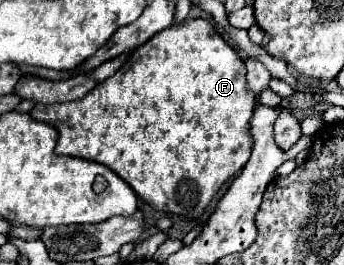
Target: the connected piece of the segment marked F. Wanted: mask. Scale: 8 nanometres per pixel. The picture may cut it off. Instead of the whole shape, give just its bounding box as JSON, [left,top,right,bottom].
[29,17,255,217]

